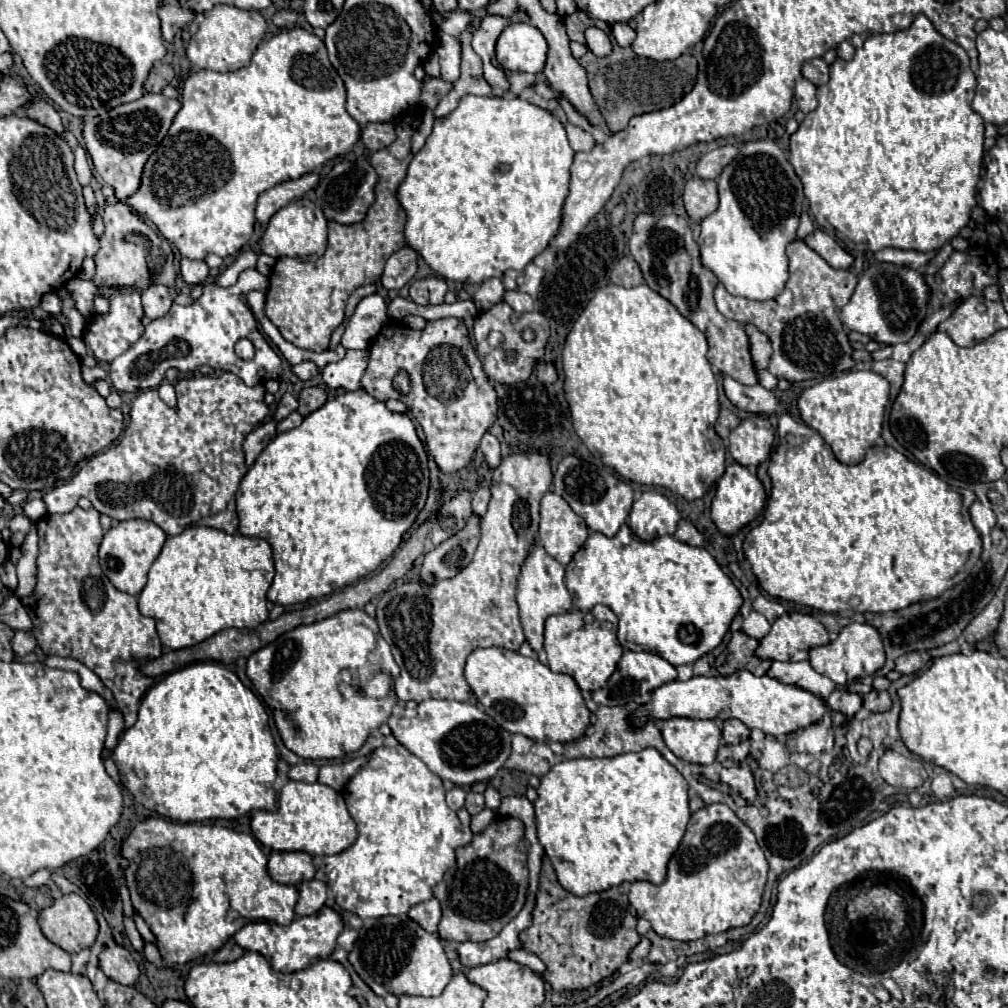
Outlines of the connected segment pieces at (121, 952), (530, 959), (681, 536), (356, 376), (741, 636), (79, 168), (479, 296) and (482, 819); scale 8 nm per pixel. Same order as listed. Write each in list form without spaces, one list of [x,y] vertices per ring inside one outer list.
[[[110,944],[100,952],[100,970],[114,982],[124,986],[134,986],[140,970],[132,960],[130,952],[118,944]]]
[[[512,950],[512,952],[508,954],[508,958],[520,962],[520,964],[524,964],[524,966],[528,966],[528,968],[534,970],[536,974],[544,974],[544,970],[546,970],[546,964],[544,964],[536,954],[526,952],[526,950]]]
[[[688,520],[678,522],[678,530],[674,532],[674,538],[684,544],[690,544],[690,546],[702,546],[702,542],[704,542],[702,534]]]
[[[346,350],[346,356],[340,362],[328,364],[322,372],[324,382],[330,388],[342,388],[342,390],[358,390],[360,378],[366,371],[368,352],[366,350]]]
[[[734,632],[732,640],[728,642],[730,658],[722,666],[718,666],[718,672],[722,676],[728,676],[730,672],[744,668],[744,670],[750,670],[756,676],[764,676],[768,672],[768,668],[770,668],[772,662],[758,658],[754,654],[756,648],[758,648],[758,640],[756,638],[750,638],[744,632]]]
[[[78,144],[78,148],[74,150],[74,156],[76,156],[76,174],[78,174],[78,180],[80,184],[90,184],[92,182],[92,170],[90,170],[90,164],[88,164],[88,152],[84,148],[84,144]]]
[[[490,278],[490,280],[486,280],[486,282],[482,282],[478,286],[478,290],[474,292],[474,298],[472,300],[478,306],[478,310],[482,312],[482,310],[488,310],[490,306],[502,302],[504,292],[506,292],[504,284],[498,278]]]
[[[484,808],[482,812],[478,812],[476,816],[472,816],[472,832],[482,832],[492,820],[496,818],[496,812],[490,810],[490,808]]]

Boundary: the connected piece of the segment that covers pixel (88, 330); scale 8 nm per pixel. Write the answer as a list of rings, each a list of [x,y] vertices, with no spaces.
[[[132,290],[132,292],[124,292],[124,294],[116,294],[110,298],[110,314],[98,315],[94,314],[86,320],[84,330],[84,340],[96,356],[96,360],[102,362],[112,362],[118,354],[126,352],[128,346],[132,342],[136,342],[144,330],[140,318],[144,316],[142,304],[140,304],[140,292]]]

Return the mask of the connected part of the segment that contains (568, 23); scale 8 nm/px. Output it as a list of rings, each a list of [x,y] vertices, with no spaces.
[[[576,10],[576,12],[570,14],[570,16],[566,16],[566,18],[564,18],[564,26],[566,26],[566,32],[568,32],[570,40],[576,40],[576,42],[584,42],[584,30],[586,30],[588,26],[598,26],[598,28],[602,28],[604,32],[612,34],[610,24],[606,24],[606,22],[602,22],[602,20],[592,20],[592,18],[588,18],[586,14],[582,14],[580,10]]]

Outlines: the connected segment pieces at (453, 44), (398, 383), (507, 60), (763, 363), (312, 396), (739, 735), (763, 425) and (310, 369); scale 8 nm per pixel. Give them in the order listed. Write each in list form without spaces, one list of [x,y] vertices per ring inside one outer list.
[[[440,32],[436,54],[440,56],[442,80],[454,84],[460,78],[460,42],[456,38],[450,38],[450,34]]]
[[[398,370],[398,374],[394,376],[394,388],[396,388],[400,394],[410,392],[410,380],[408,380],[408,372],[406,372],[406,370]]]
[[[516,22],[504,28],[496,42],[496,60],[502,70],[538,74],[546,62],[548,44],[542,32],[528,22]]]
[[[744,324],[748,340],[750,340],[750,354],[752,354],[752,362],[756,366],[756,370],[762,370],[768,366],[770,356],[772,356],[772,346],[770,340],[764,332],[760,332],[754,324]]]
[[[304,386],[298,396],[298,412],[302,416],[308,416],[310,412],[318,410],[326,402],[326,392],[320,386]]]
[[[724,720],[722,738],[726,744],[738,744],[738,742],[746,740],[748,734],[750,734],[750,730],[740,720]]]
[[[752,414],[740,422],[730,434],[730,454],[734,460],[746,468],[756,468],[770,456],[776,428],[760,414]]]
[[[304,360],[304,362],[296,364],[296,366],[292,366],[292,370],[294,370],[294,374],[298,374],[300,380],[310,380],[310,378],[314,378],[318,374],[318,366],[312,360]]]

